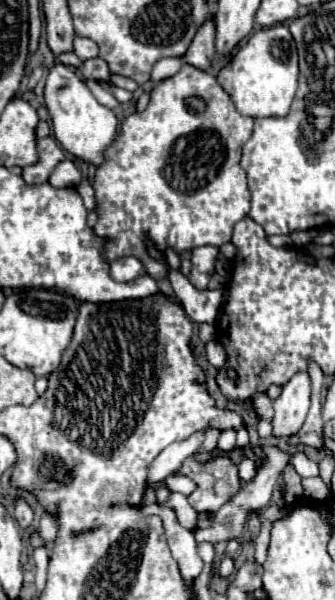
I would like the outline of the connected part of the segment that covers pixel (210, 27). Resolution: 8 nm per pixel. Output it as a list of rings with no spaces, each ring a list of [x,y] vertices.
[[[207,21],[195,35],[193,43],[185,53],[185,63],[195,65],[197,69],[209,69],[215,57],[215,23]]]

